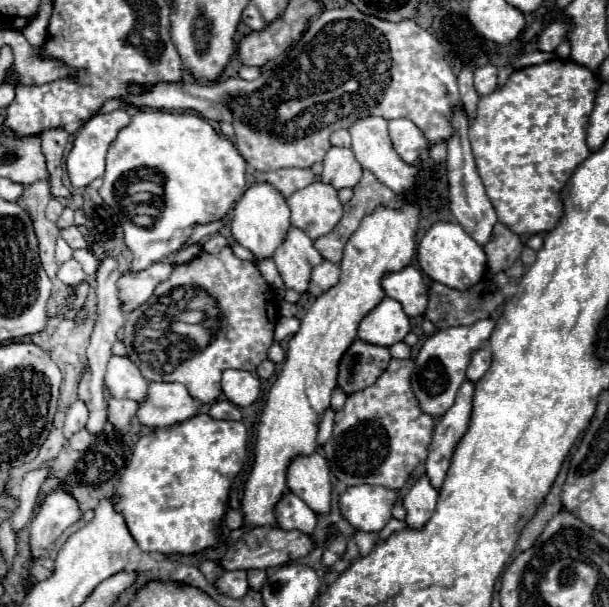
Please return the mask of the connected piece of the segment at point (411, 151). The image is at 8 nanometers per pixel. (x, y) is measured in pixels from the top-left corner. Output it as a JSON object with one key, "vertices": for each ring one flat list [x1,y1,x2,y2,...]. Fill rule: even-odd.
{"vertices":[[394,119,388,123,388,131,394,143,394,149,406,163,420,159,422,151,430,149,430,141,410,119]]}

